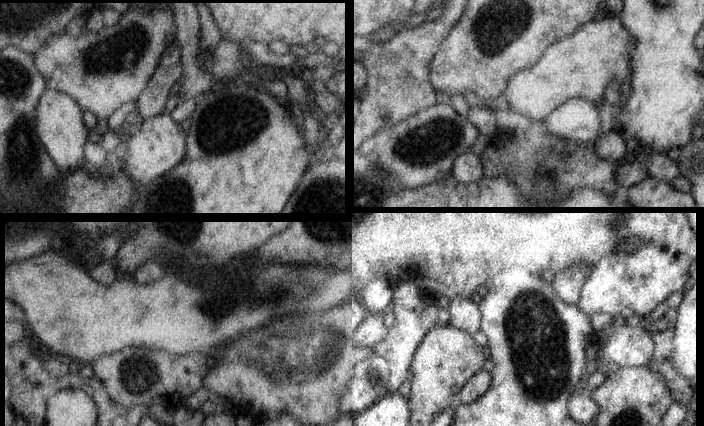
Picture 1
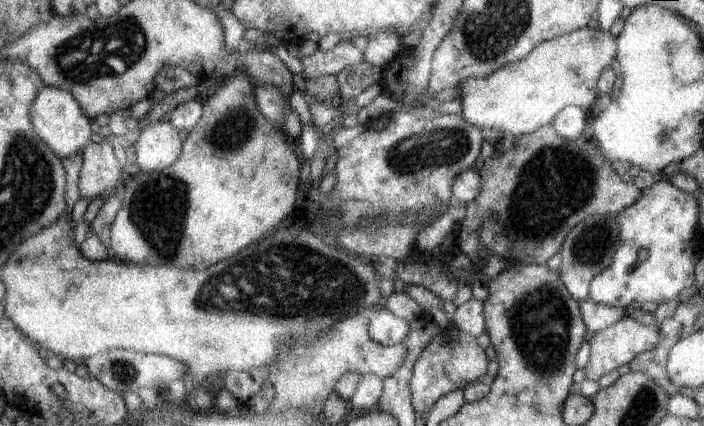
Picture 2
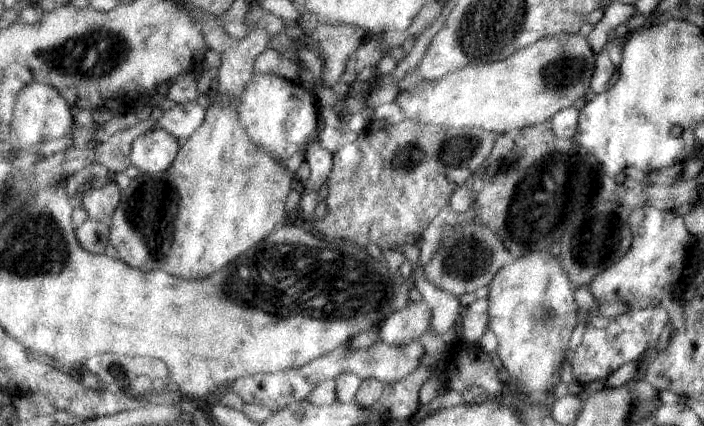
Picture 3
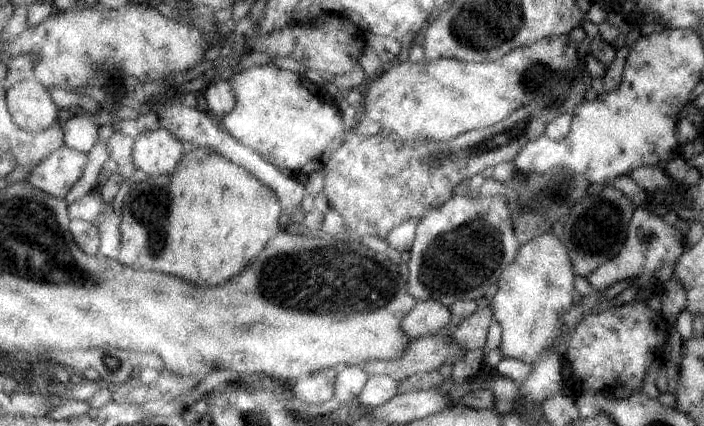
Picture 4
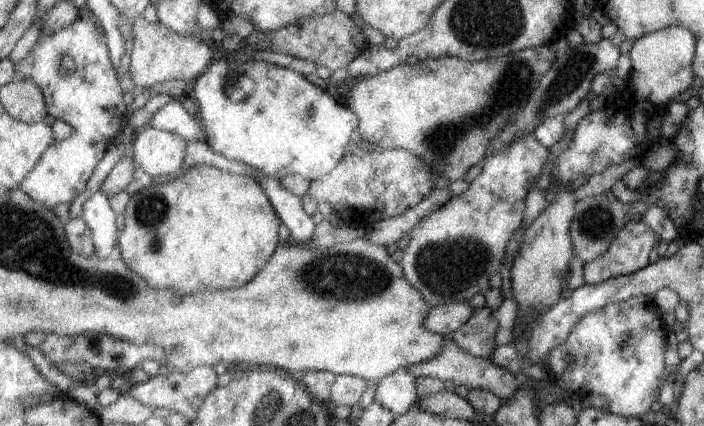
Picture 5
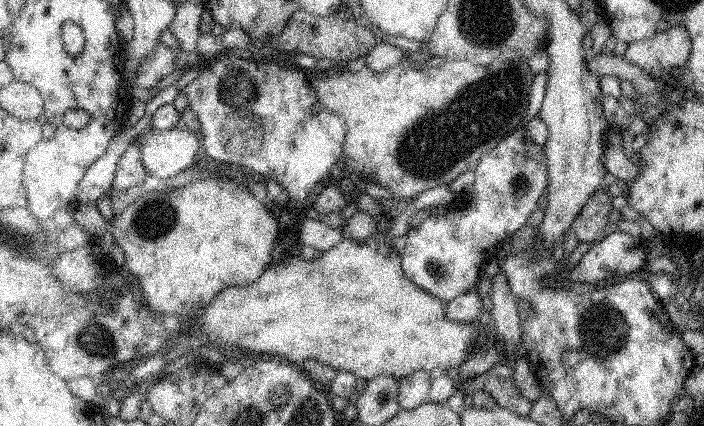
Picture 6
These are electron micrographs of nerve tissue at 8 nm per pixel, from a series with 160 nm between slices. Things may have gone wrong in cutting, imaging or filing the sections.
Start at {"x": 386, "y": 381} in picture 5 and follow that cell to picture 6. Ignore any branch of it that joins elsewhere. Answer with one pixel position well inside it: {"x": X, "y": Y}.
{"x": 414, "y": 390}

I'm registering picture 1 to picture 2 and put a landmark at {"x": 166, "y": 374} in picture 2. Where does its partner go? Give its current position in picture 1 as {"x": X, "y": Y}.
{"x": 171, "y": 382}

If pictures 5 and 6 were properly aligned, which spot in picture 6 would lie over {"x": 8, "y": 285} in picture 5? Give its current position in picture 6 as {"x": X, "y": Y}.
{"x": 8, "y": 285}

